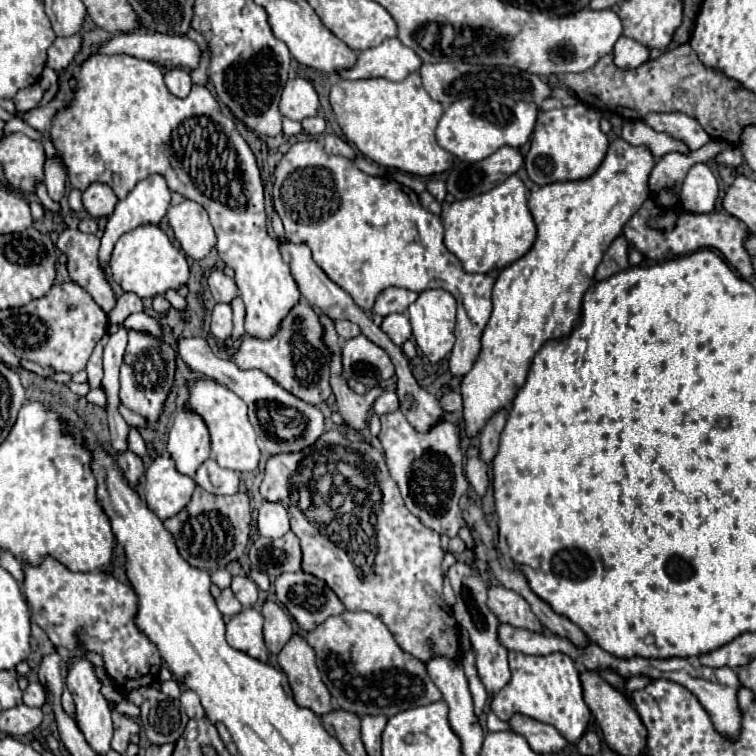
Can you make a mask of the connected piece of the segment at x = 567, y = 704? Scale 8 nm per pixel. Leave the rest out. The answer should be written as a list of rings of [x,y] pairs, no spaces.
[[[508,652],[508,660],[512,678],[496,696],[492,696],[490,710],[504,722],[508,722],[514,714],[524,714],[558,728],[568,742],[580,740],[592,714],[584,702],[582,682],[574,660],[562,652],[554,652],[550,656],[524,656],[520,652]]]

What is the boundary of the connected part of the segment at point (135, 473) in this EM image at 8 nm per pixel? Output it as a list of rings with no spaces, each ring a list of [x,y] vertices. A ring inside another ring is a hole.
[[[126,450],[126,452],[118,452],[118,454],[116,454],[116,460],[118,460],[118,466],[122,468],[126,480],[128,480],[132,486],[138,486],[140,476],[144,474],[142,458],[136,456],[132,450]]]

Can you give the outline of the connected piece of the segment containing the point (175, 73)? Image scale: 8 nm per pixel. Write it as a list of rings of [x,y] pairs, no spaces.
[[[174,68],[174,70],[168,70],[166,76],[164,76],[164,82],[168,86],[168,90],[178,96],[178,98],[186,98],[190,94],[190,88],[192,88],[192,78],[190,78],[190,72],[182,70],[182,68]]]

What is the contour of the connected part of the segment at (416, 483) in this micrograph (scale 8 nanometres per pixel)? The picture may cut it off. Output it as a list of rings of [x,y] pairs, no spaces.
[[[402,410],[382,414],[382,430],[378,440],[384,448],[390,476],[398,484],[404,506],[426,528],[438,532],[440,536],[454,538],[462,526],[468,526],[460,510],[460,500],[468,496],[470,484],[462,466],[464,454],[460,450],[460,424],[448,416],[450,412],[444,412],[444,416],[430,430],[418,432],[410,426]]]

